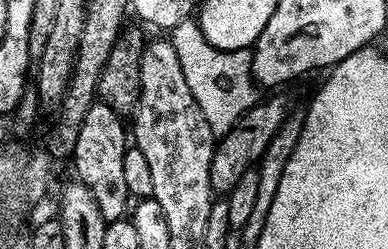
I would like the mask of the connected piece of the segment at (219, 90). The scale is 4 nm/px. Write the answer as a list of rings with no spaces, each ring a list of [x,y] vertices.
[[[185,22],[171,29],[170,39],[178,54],[178,62],[182,74],[186,74],[186,86],[190,86],[190,94],[202,106],[202,114],[206,114],[206,122],[210,122],[210,130],[217,134],[229,132],[240,121],[240,117],[248,111],[248,83],[253,83],[252,54],[247,48],[238,50],[218,50],[204,41],[199,23]]]

